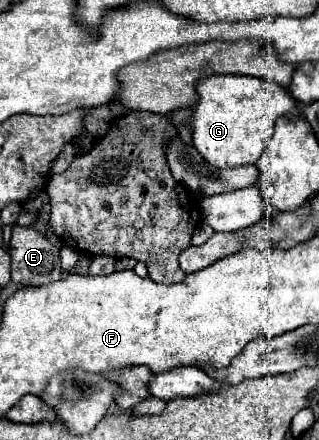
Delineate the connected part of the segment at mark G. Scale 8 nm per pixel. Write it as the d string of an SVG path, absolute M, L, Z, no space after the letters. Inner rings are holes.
M213 75L197 85L199 103L193 107L193 145L201 157L217 169L257 163L267 151L275 121L279 117L295 119L297 101L277 81L249 75Z

